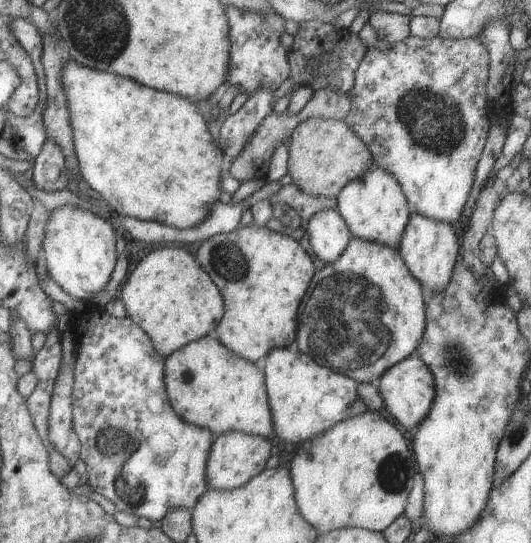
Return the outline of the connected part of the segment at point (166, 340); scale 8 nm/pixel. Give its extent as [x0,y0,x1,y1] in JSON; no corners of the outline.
[121,247,225,358]

